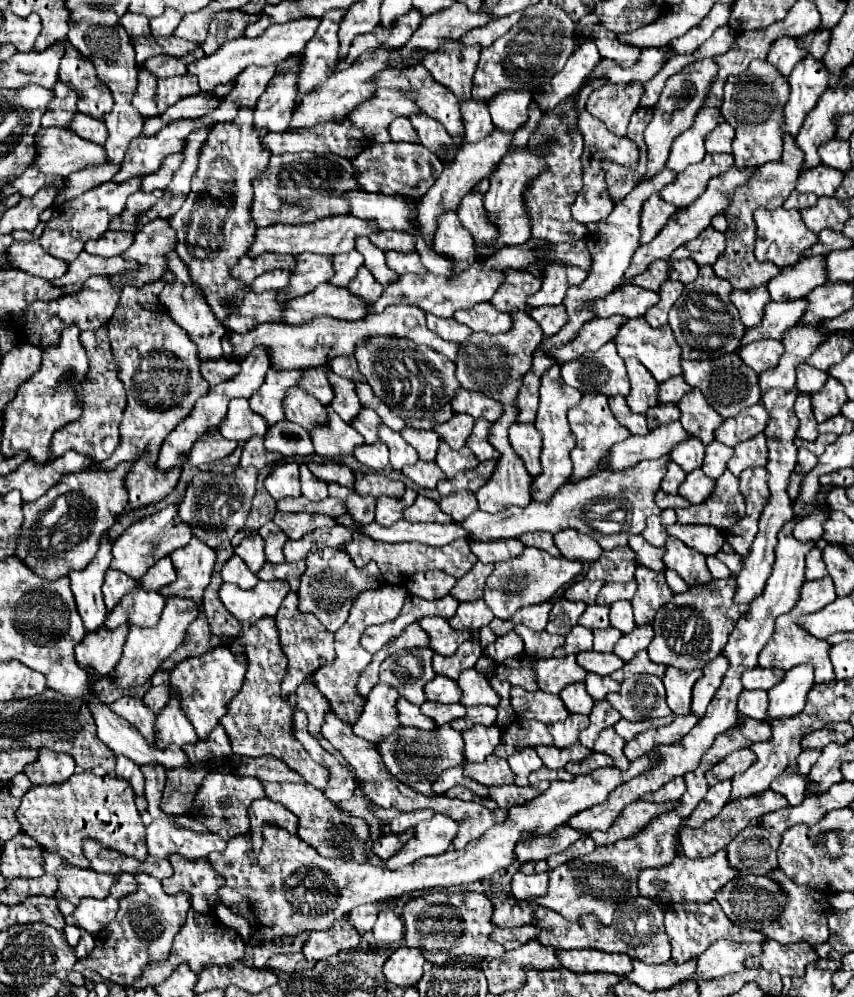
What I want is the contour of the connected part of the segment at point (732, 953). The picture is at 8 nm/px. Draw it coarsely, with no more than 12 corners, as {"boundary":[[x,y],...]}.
{"boundary":[[718,940],[696,958],[690,980],[744,970],[762,944]]}

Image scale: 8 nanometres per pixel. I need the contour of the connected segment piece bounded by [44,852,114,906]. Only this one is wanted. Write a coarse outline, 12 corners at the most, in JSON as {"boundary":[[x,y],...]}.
{"boundary":[[44,852],[44,870],[58,878],[58,898],[106,898],[114,876],[80,870]]}

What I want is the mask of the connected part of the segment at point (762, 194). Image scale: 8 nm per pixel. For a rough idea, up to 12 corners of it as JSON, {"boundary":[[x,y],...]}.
{"boundary":[[802,152],[760,166],[730,206],[728,248],[712,266],[736,290],[780,274],[754,256],[752,212],[780,208],[796,188]]}

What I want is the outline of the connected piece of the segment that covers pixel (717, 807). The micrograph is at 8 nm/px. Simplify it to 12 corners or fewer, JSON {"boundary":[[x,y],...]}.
{"boundary":[[718,782],[680,830],[702,828],[714,818],[730,796],[730,782]]}

